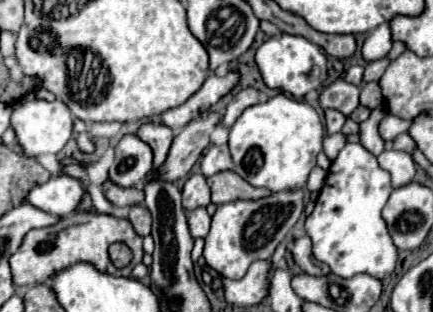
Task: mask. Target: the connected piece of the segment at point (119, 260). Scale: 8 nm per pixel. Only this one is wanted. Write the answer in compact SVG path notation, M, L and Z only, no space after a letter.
M115 243L115 245L111 245L109 255L111 255L111 261L115 263L117 269L123 269L125 265L131 263L131 251L129 251L127 245L123 245L123 243Z

